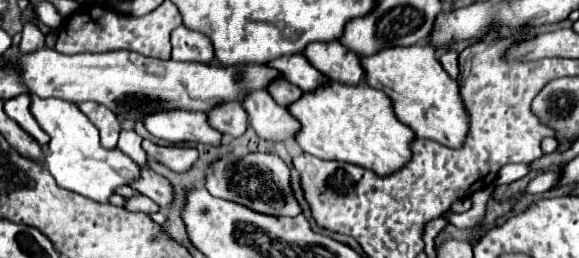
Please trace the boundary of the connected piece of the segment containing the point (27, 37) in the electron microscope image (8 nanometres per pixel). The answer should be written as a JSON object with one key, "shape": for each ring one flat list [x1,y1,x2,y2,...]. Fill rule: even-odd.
{"shape":[[26,23,22,31,22,41,20,41,20,51,22,53,32,53,36,49,44,47,44,35,38,31,34,23]]}

